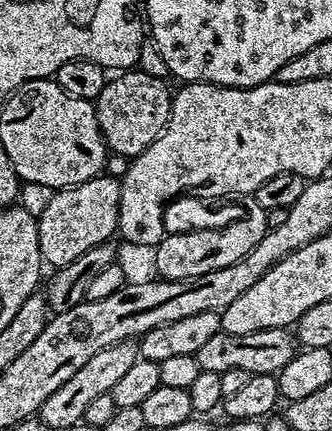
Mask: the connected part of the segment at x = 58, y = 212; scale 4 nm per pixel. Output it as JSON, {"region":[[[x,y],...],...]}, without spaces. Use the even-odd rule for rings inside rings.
{"region":[[[103,172],[84,184],[67,186],[52,196],[48,208],[38,217],[38,235],[42,261],[47,267],[57,268],[72,264],[76,256],[84,256],[88,248],[111,241],[118,234],[121,181]]]}

